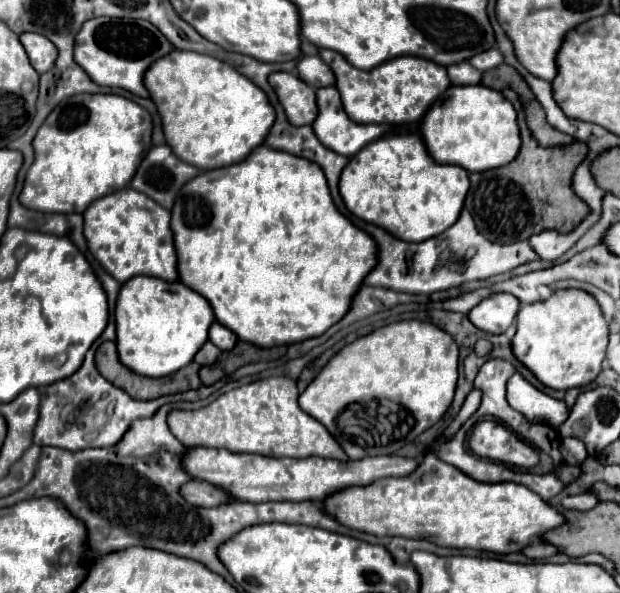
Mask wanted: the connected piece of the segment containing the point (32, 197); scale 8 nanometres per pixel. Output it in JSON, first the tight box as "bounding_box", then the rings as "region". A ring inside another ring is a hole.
{"bounding_box":[20,94,152,214],"region":[[[78,94],[62,100],[52,114],[46,118],[42,128],[34,138],[36,158],[26,174],[24,190],[20,194],[20,202],[38,212],[60,212],[82,214],[94,200],[122,190],[134,178],[142,156],[152,148],[152,118],[150,114],[136,102],[118,96],[118,94]]]}

